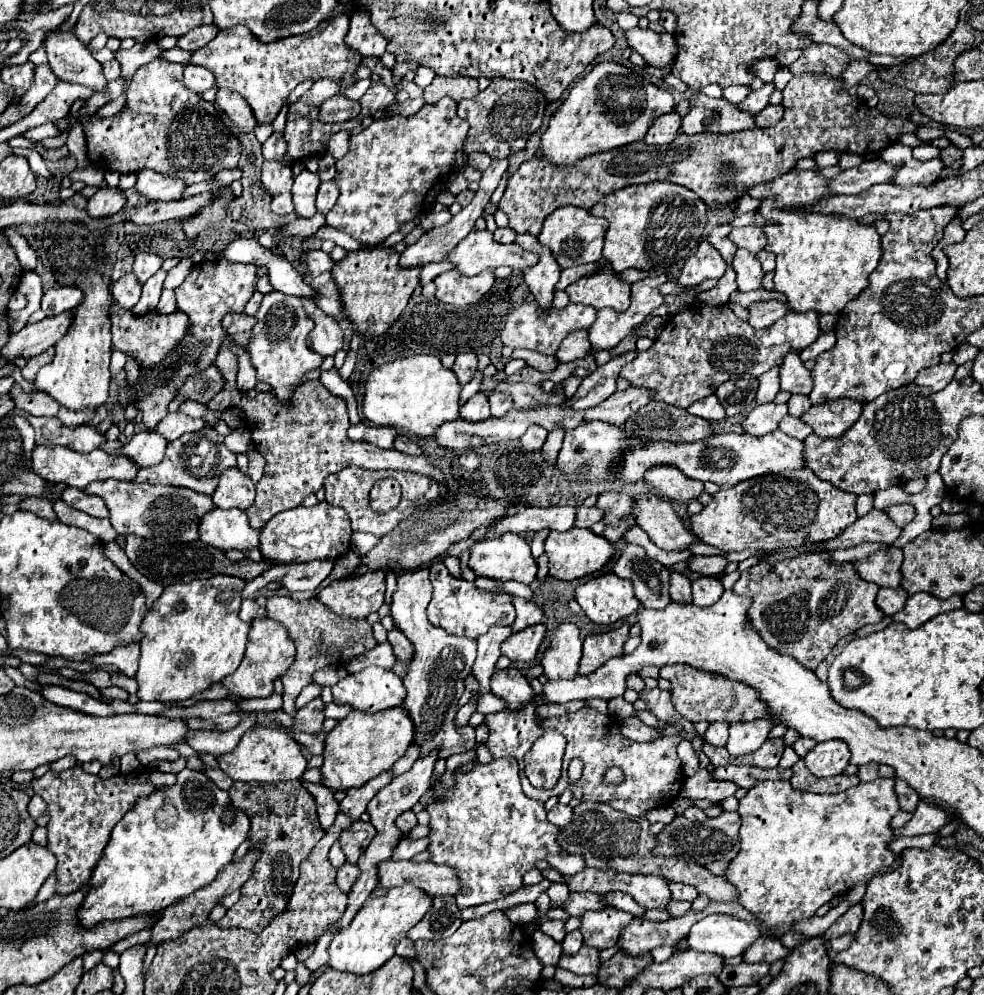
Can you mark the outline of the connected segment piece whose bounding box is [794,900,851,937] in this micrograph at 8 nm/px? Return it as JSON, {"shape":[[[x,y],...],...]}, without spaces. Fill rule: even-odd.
{"shape":[[[843,900],[822,917],[815,915],[810,919],[798,921],[795,923],[794,929],[805,934],[807,937],[814,937],[824,934],[830,925],[842,916],[850,908],[850,906],[851,905],[848,901]]]}

